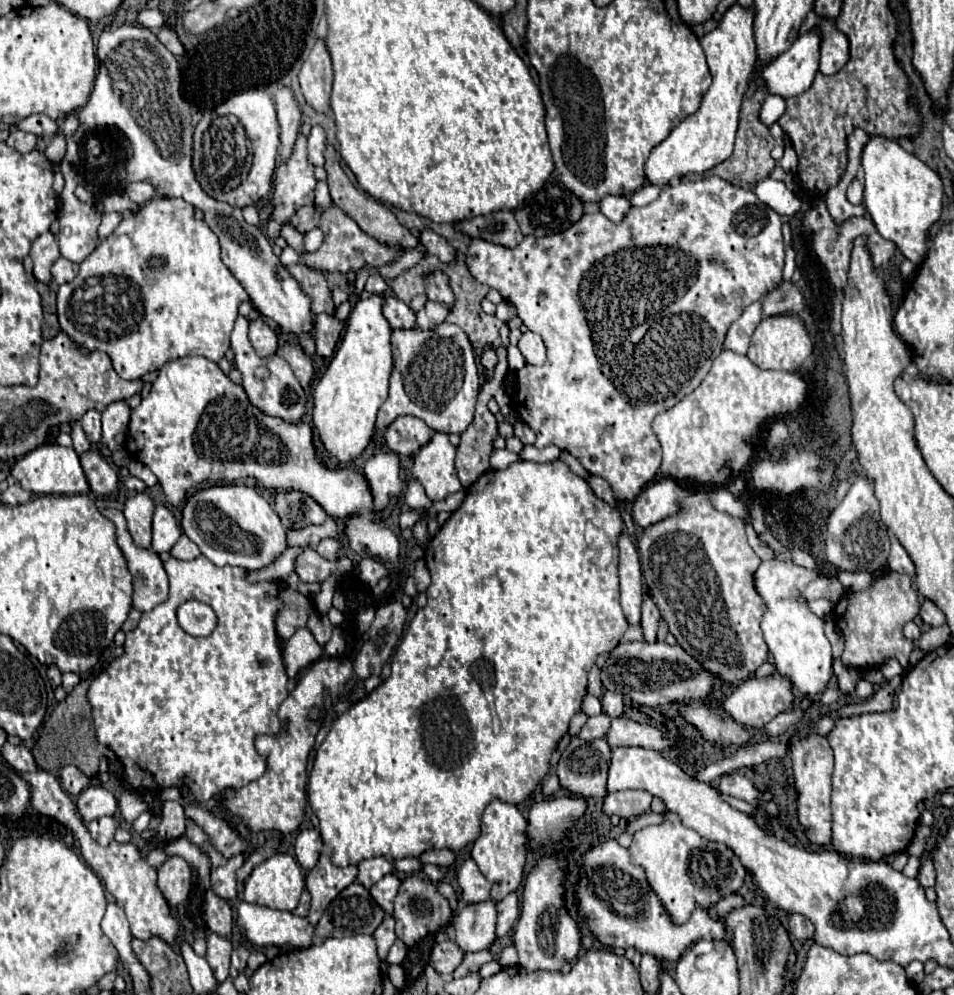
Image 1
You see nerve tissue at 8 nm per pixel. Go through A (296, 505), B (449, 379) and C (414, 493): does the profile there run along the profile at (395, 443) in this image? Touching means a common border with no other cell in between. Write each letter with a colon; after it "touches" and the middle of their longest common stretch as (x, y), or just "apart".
A: apart
B: touches (403, 415)
C: apart

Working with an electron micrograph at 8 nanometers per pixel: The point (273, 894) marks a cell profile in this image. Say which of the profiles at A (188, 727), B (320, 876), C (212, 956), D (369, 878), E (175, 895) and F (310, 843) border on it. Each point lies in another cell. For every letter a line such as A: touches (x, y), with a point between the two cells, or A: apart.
A: apart
B: touches (304, 881)
C: apart
D: apart
E: apart
F: touches (298, 863)

